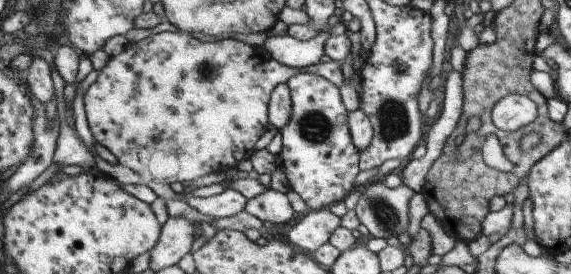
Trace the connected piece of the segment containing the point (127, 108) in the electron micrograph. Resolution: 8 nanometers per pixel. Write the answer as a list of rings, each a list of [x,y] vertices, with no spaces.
[[[181,30],[161,32],[151,34],[147,38],[135,43],[125,41],[121,53],[109,58],[106,65],[99,70],[96,81],[87,89],[87,93],[84,96],[84,108],[94,141],[100,143],[113,153],[118,163],[129,167],[129,169],[138,173],[145,181],[167,183],[167,185],[175,183],[175,181],[183,183],[183,181],[195,181],[195,179],[199,179],[199,177],[203,177],[203,175],[211,172],[227,172],[232,167],[237,167],[243,159],[250,159],[255,152],[255,143],[271,127],[268,120],[268,103],[272,91],[277,85],[286,84],[290,77],[293,77],[300,71],[307,71],[310,74],[317,74],[327,78],[333,85],[340,88],[344,80],[341,68],[340,62],[332,60],[328,63],[317,62],[305,70],[298,70],[280,64],[275,59],[269,57],[269,54],[263,49],[249,46],[247,43],[234,38],[209,39]]]

